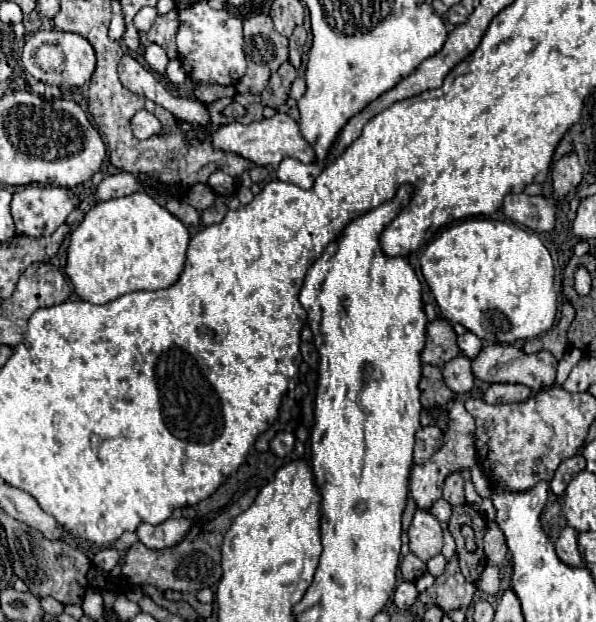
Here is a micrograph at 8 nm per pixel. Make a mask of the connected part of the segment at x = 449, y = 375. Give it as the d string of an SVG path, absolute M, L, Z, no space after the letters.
M459 354L453 360L445 362L443 368L441 368L441 372L443 372L445 384L453 392L457 392L457 394L469 392L473 388L473 380L475 378L473 378L473 372L471 372L471 360L469 358L465 358L465 356Z

